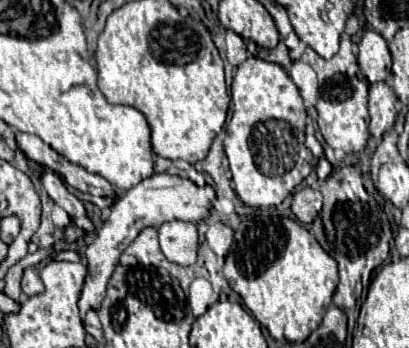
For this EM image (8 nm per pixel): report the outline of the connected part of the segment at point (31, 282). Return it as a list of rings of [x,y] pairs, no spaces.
[[[25,269],[23,273],[23,281],[21,281],[21,289],[27,297],[33,297],[33,295],[39,295],[41,291],[45,291],[39,275],[35,273],[35,269]]]

